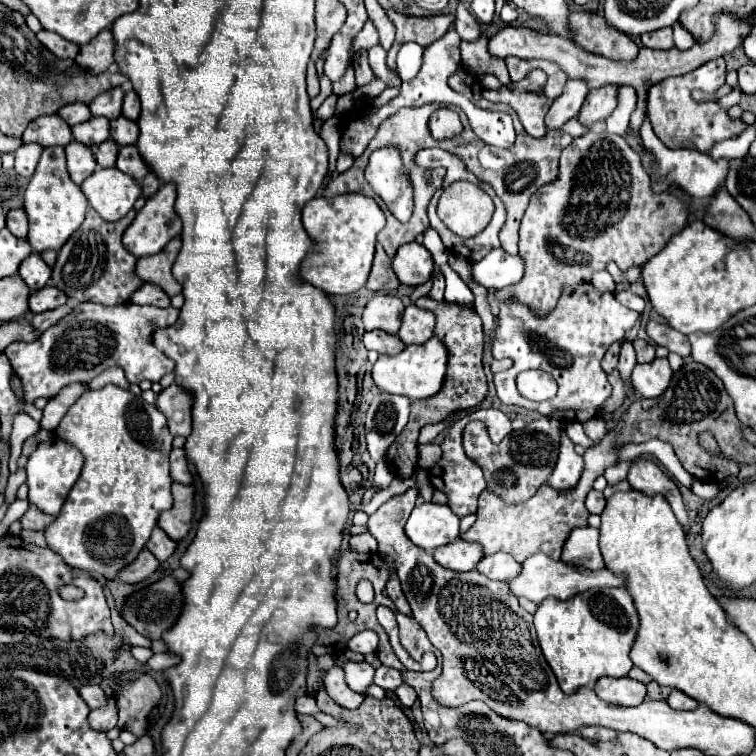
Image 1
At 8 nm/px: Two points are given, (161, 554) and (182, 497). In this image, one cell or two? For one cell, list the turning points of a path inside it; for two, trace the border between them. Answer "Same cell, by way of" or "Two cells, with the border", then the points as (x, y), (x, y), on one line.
Two cells, with the border (157, 526), (160, 527), (171, 539), (173, 539), (173, 541), (177, 542)

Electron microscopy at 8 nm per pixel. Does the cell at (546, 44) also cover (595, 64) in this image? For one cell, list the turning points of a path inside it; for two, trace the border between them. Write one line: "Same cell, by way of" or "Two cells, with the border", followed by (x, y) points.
Same cell, by way of (571, 48)

